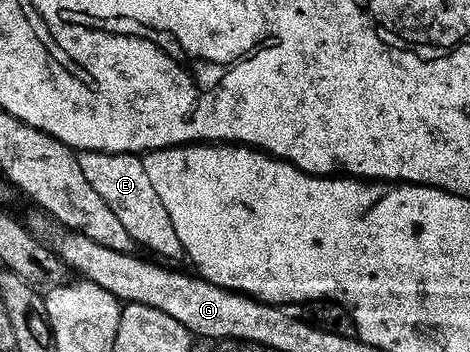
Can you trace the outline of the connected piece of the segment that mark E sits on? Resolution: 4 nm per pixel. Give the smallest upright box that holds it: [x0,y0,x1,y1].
[78,151,183,260]

